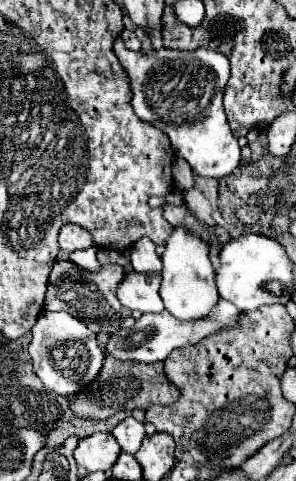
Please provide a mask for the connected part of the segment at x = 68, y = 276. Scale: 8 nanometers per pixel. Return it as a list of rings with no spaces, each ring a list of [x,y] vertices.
[[[63,257],[55,259],[53,271],[49,275],[47,295],[45,295],[45,309],[49,311],[67,311],[73,317],[81,319],[93,333],[109,335],[119,329],[123,307],[119,299],[115,297],[117,283],[125,277],[125,271],[121,265],[105,263],[101,265],[99,273],[85,273],[85,269],[77,269],[73,261],[67,261]]]

